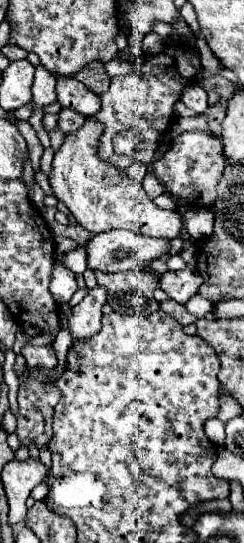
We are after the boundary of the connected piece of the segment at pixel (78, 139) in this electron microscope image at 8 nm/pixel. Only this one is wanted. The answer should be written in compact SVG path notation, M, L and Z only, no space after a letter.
M87 119L83 127L67 135L65 143L53 157L49 185L53 195L69 209L81 227L93 235L111 229L129 229L141 235L157 239L175 239L181 235L181 217L177 211L159 209L145 193L141 181L129 179L127 171L117 169L109 161L99 159L99 139L103 125L95 119Z

